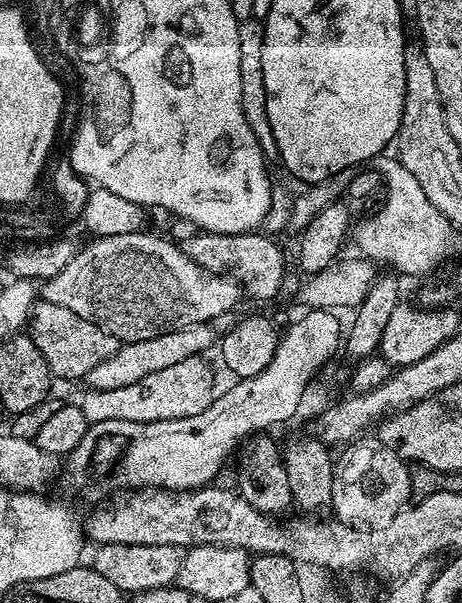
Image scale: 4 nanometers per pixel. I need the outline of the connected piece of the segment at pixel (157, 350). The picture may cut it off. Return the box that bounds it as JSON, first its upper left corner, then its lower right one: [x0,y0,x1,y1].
[84,312,236,392]

